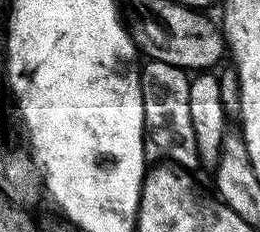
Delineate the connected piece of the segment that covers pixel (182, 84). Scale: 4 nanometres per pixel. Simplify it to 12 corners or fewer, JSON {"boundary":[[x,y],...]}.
{"boundary":[[140,70],[145,162],[199,170],[189,74]]}

